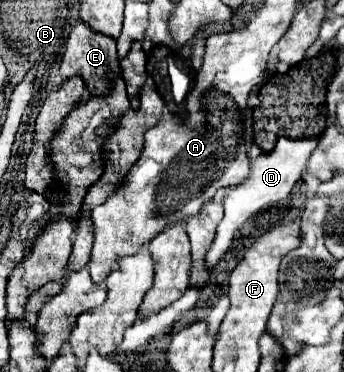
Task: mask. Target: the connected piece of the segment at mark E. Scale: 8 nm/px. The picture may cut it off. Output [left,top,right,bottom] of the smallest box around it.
[60,21,120,95]

